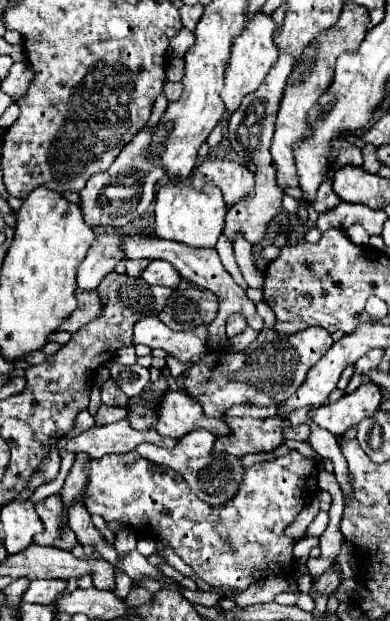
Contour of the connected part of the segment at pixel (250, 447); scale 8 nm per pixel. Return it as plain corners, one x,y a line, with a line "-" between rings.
225,417
225,421
231,427
231,435
229,445
223,451
235,457
277,449
285,441
283,429
289,427
289,421
281,417
269,417
269,419

